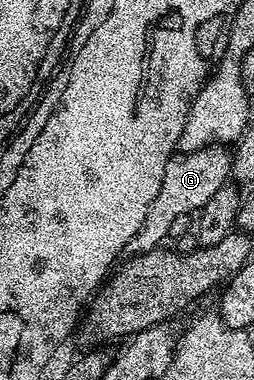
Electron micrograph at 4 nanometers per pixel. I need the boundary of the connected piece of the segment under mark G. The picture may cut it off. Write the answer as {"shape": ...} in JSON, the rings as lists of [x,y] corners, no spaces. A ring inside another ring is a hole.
{"shape":[[[224,145],[203,147],[197,151],[185,151],[173,155],[166,165],[166,173],[162,177],[162,189],[158,189],[158,197],[154,197],[154,205],[150,205],[150,213],[146,213],[146,221],[142,229],[134,237],[130,237],[127,254],[141,255],[161,246],[168,235],[168,230],[179,221],[183,215],[199,212],[201,207],[222,189],[232,175],[233,152]]]}

